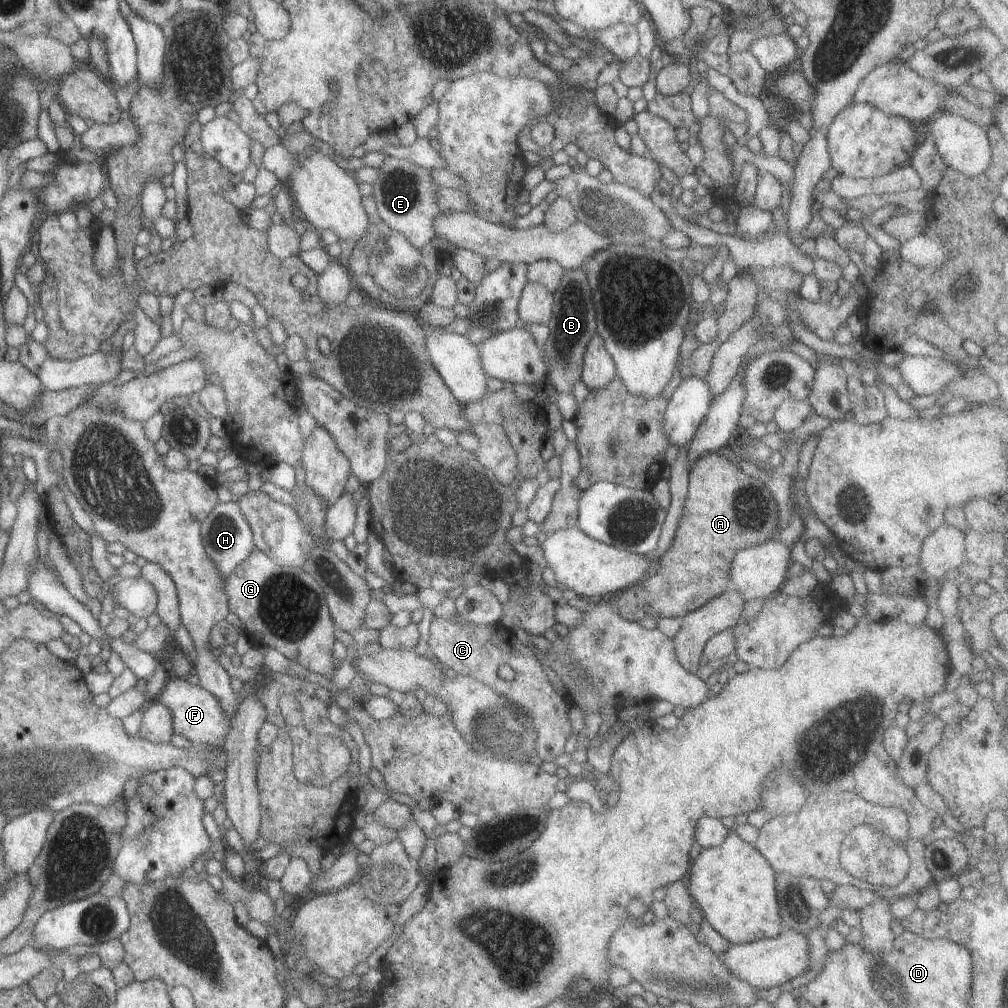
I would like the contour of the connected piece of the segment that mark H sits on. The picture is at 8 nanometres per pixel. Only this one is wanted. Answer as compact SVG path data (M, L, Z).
M236 502L217 503L201 521L200 534L205 554L212 560L216 570L224 579L254 549L252 532Z

